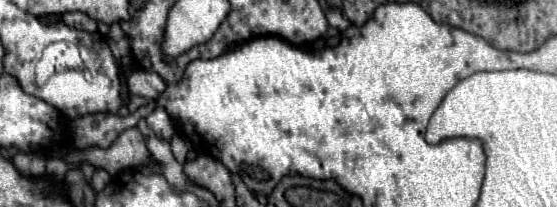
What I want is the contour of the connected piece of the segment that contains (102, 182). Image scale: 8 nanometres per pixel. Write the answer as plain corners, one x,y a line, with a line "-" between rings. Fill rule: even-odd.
97,169
97,171
93,173
93,181
91,181
93,191
103,191
109,181
111,181
111,175
109,175
107,171
103,171
103,169

